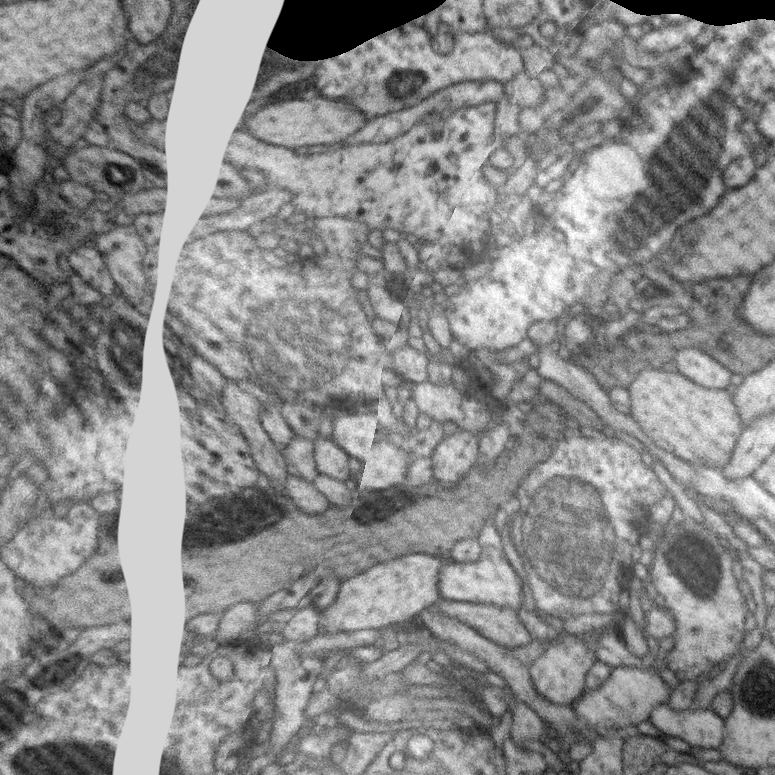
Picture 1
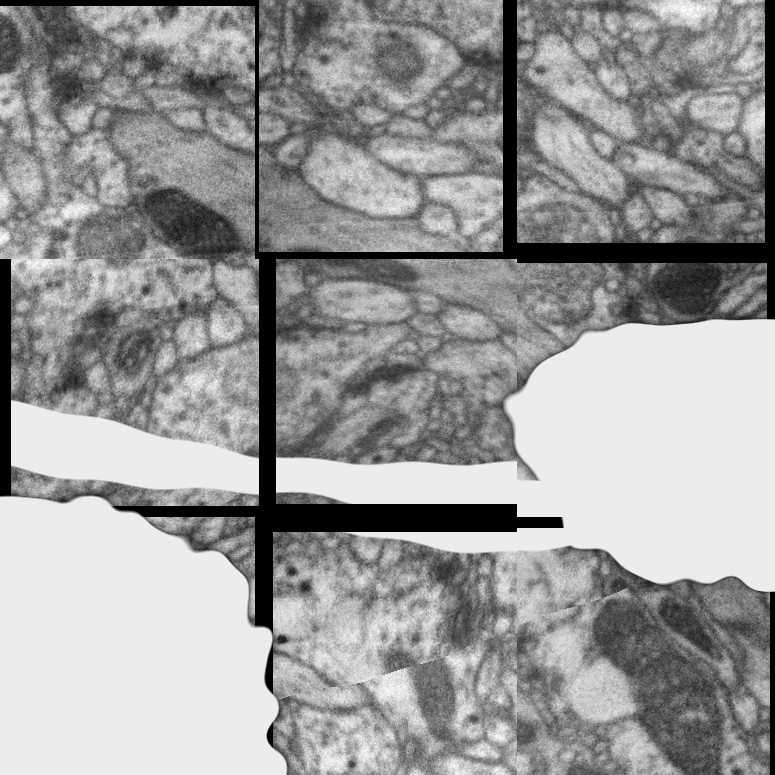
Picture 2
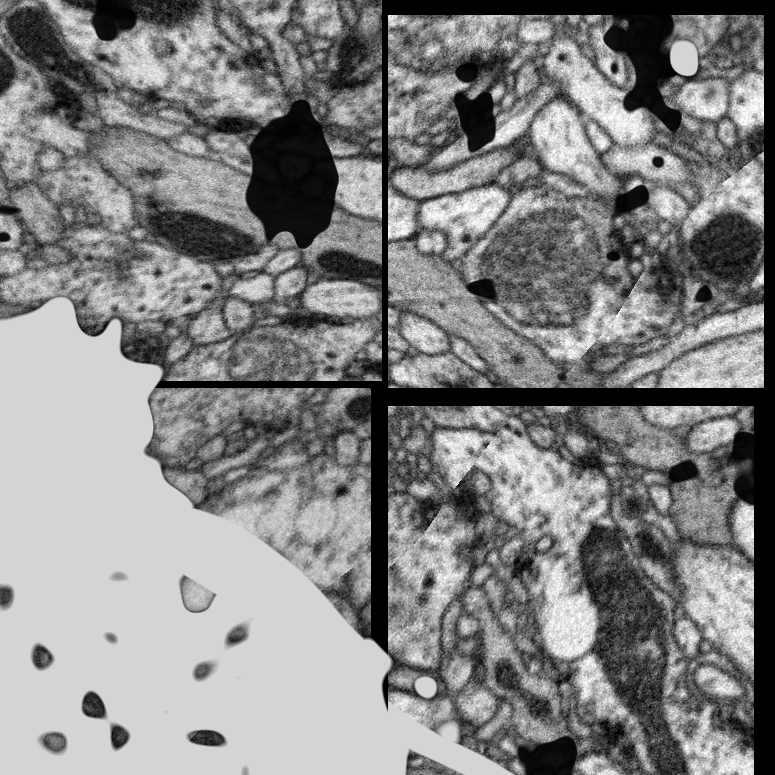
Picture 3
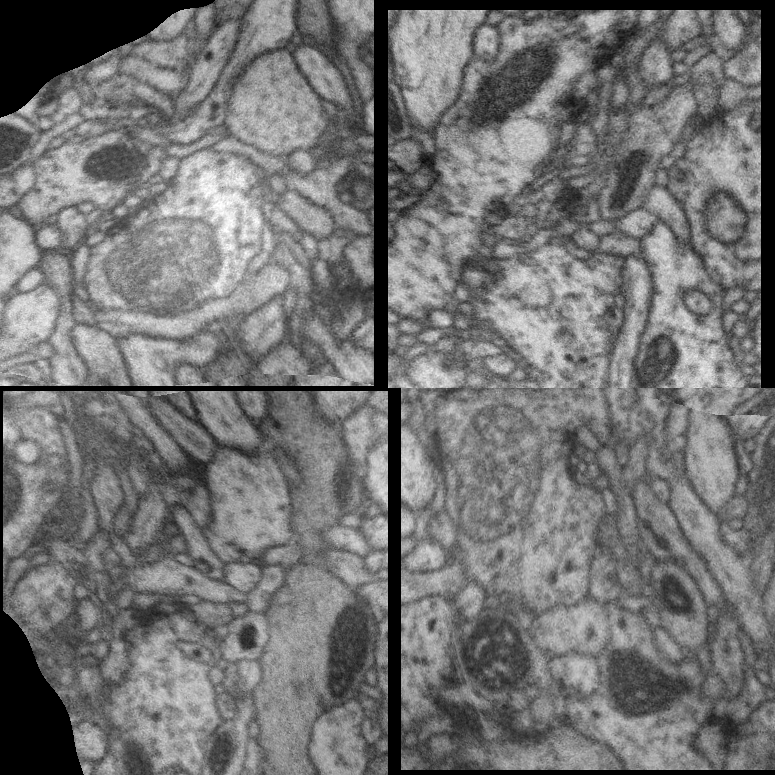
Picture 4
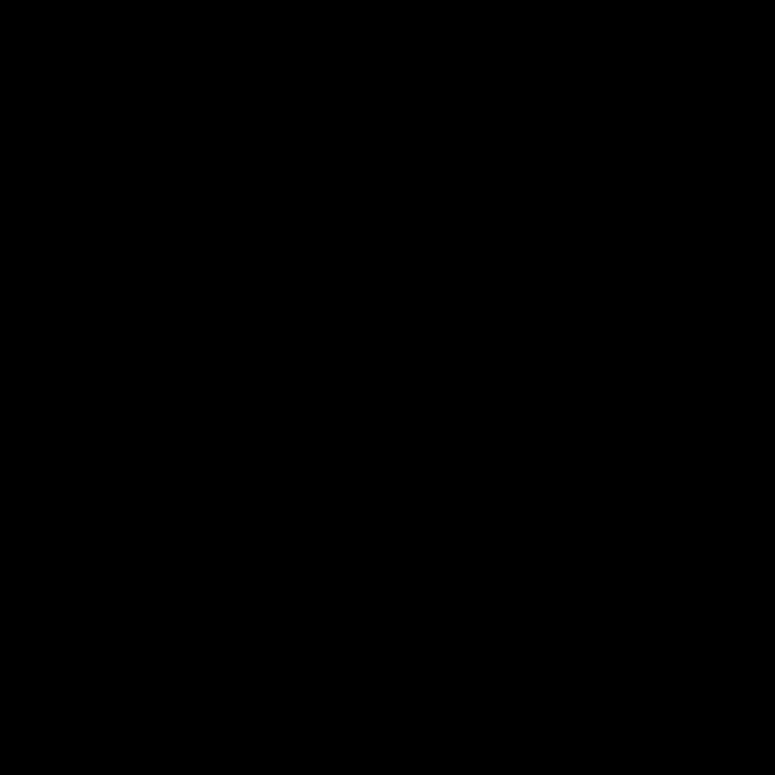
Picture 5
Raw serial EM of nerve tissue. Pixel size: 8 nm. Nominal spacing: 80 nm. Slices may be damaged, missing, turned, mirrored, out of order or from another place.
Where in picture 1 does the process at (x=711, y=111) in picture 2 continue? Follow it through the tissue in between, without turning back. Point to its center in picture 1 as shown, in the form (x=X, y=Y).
(x=700, y=728)

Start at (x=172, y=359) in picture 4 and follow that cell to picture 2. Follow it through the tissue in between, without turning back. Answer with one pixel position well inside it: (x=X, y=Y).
(x=475, y=198)

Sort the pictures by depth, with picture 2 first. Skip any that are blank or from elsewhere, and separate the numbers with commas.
2, 3, 1, 4

